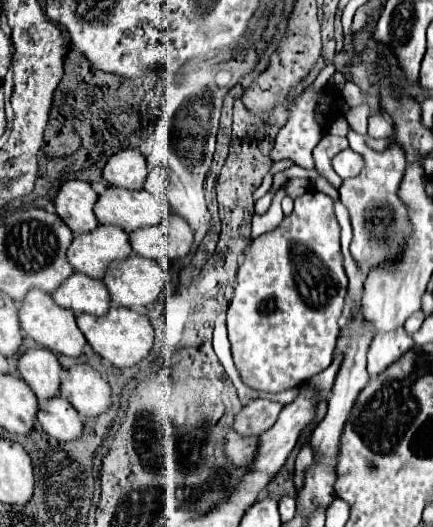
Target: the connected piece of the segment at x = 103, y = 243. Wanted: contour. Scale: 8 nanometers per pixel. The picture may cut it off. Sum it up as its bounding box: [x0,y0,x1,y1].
[67,224,131,278]

